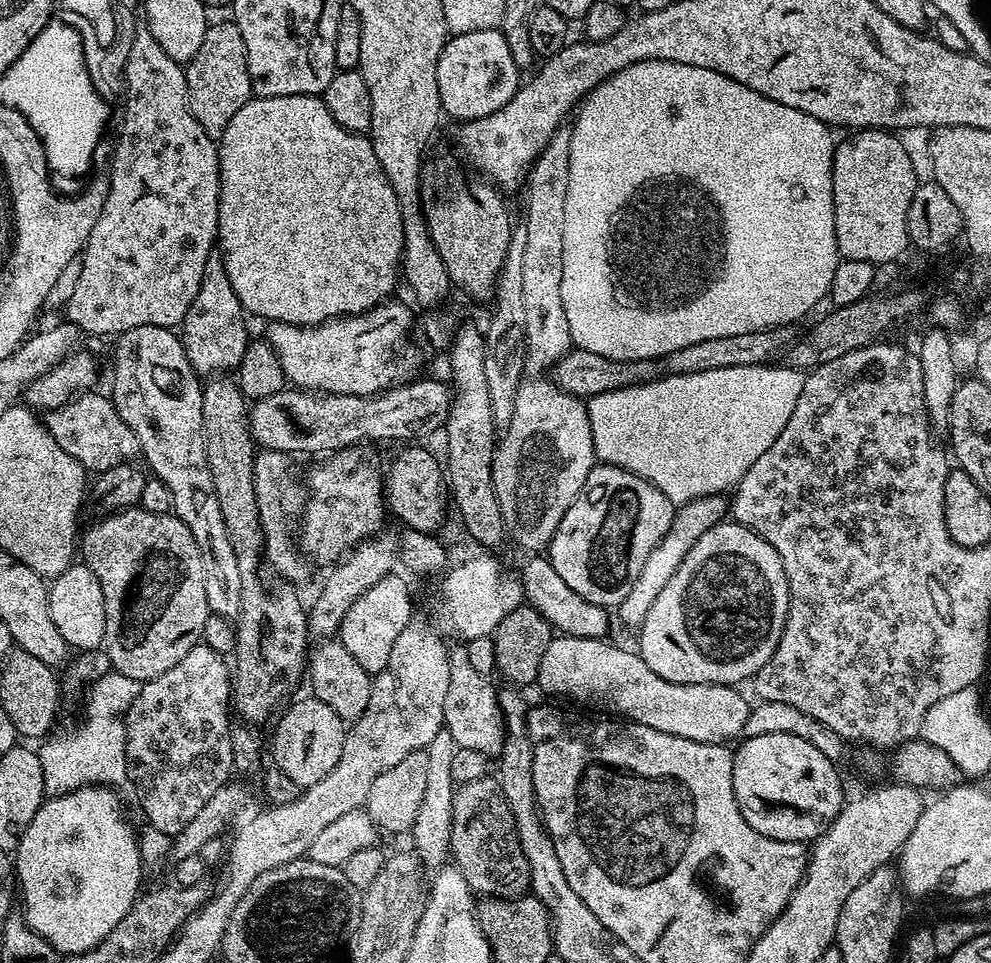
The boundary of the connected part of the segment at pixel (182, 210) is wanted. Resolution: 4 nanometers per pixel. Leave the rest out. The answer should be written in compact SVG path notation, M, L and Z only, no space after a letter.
M151 30L140 32L140 40L134 38L130 49L129 60L125 64L123 83L132 80L132 116L122 116L120 128L120 143L114 149L110 161L110 187L108 197L104 199L104 207L96 217L96 225L88 235L82 248L82 275L78 278L74 296L66 305L66 314L69 321L79 325L81 333L112 332L119 334L138 326L158 326L171 329L183 321L185 314L190 310L194 298L200 289L206 270L206 258L218 240L220 227L220 158L217 145L202 130L202 126L195 124L191 112L188 111L188 83L184 77L185 69L154 38Z

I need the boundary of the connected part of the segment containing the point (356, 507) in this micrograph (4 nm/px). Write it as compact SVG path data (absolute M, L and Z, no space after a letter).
M351 446L333 451L308 472L308 505L304 508L300 532L298 528L298 544L303 555L316 564L337 565L357 545L381 531L380 523L386 512L382 476L376 473L376 464L364 448L367 447Z

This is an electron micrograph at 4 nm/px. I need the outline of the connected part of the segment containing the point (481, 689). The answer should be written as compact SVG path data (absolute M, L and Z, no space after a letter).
M467 666L453 671L444 699L443 727L452 735L453 745L481 752L484 756L499 757L505 740L505 720L497 700L497 689L492 689L489 677L474 674Z

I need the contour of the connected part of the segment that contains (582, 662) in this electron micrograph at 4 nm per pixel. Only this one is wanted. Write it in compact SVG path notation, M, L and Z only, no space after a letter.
M557 635L546 646L546 654L542 654L539 687L544 687L548 692L557 692L560 696L573 696L576 700L585 700L588 704L601 704L604 708L613 708L629 721L682 738L728 742L731 736L741 735L750 704L736 693L735 687L722 684L675 684L663 680L648 669L646 662L641 660L635 651L623 652L620 648L611 648L604 643L606 642L603 639Z

